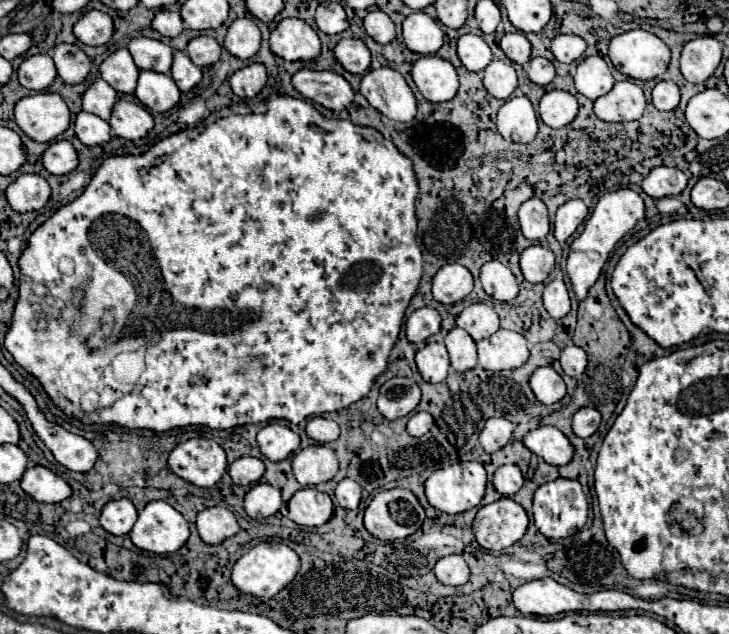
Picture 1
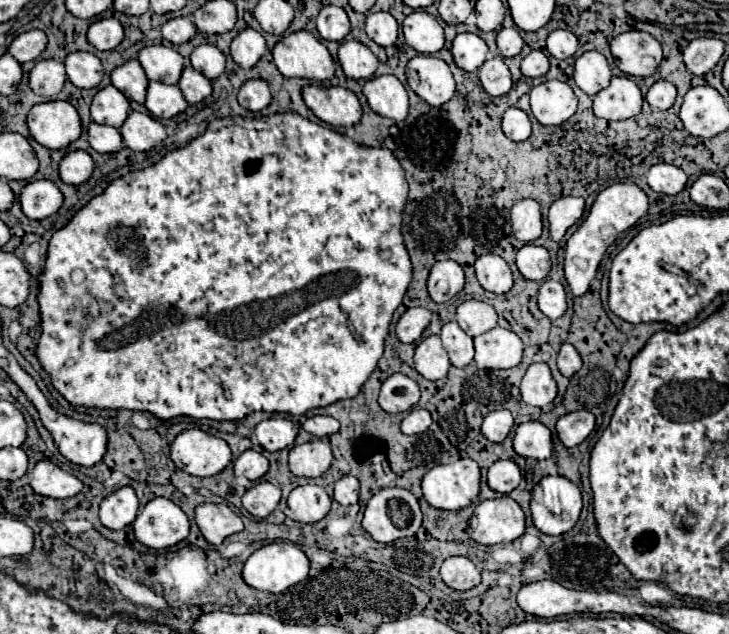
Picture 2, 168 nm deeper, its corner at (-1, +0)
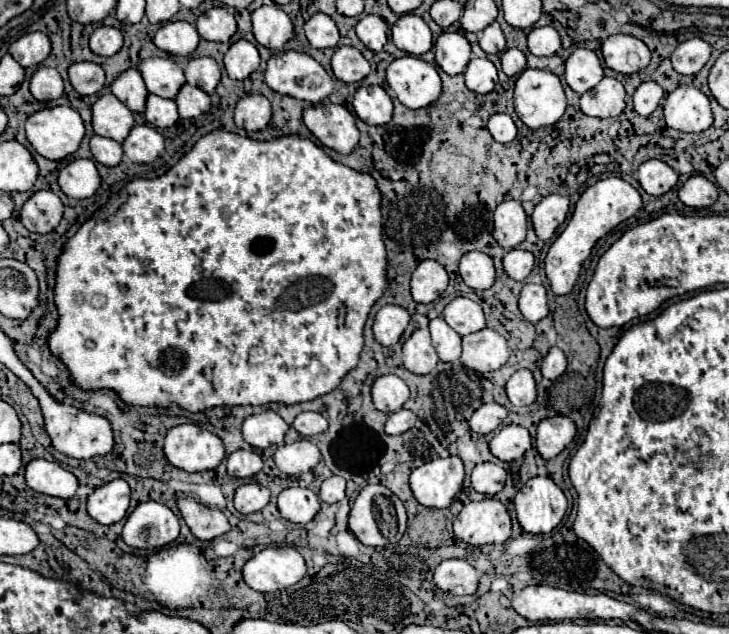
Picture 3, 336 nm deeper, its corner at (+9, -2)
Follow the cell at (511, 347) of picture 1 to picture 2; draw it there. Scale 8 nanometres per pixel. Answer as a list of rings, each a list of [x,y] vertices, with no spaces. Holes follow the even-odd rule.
[[[494,327],[478,337],[474,337],[474,361],[478,369],[510,369],[522,359],[524,345],[520,337],[502,327]]]

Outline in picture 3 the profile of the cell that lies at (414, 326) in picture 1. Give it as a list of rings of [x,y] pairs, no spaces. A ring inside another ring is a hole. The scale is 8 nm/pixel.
[[[386,305],[376,313],[372,331],[374,331],[374,337],[382,345],[392,347],[392,345],[396,345],[400,341],[400,337],[406,331],[408,323],[410,323],[410,313],[404,307]]]

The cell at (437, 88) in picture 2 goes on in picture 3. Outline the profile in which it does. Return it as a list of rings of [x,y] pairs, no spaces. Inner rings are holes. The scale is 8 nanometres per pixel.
[[[414,55],[392,61],[386,71],[386,79],[398,101],[408,109],[428,107],[440,97],[442,91],[442,81],[436,67]]]

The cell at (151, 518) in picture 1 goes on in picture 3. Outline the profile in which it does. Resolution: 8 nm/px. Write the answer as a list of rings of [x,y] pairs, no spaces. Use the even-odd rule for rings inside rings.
[[[158,501],[140,503],[126,519],[122,539],[130,547],[154,549],[172,543],[180,533],[178,517]]]

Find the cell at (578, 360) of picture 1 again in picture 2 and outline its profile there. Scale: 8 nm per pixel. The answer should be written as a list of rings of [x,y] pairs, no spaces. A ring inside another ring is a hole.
[[[564,343],[558,353],[558,371],[564,377],[572,377],[576,371],[580,371],[580,367],[582,367],[582,359],[580,359],[578,351],[574,349],[574,345]]]

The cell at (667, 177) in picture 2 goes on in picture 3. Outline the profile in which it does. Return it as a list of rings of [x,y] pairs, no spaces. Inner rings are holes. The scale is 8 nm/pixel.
[[[650,159],[640,165],[640,169],[636,171],[636,179],[648,195],[664,195],[678,183],[678,173],[664,161]]]

